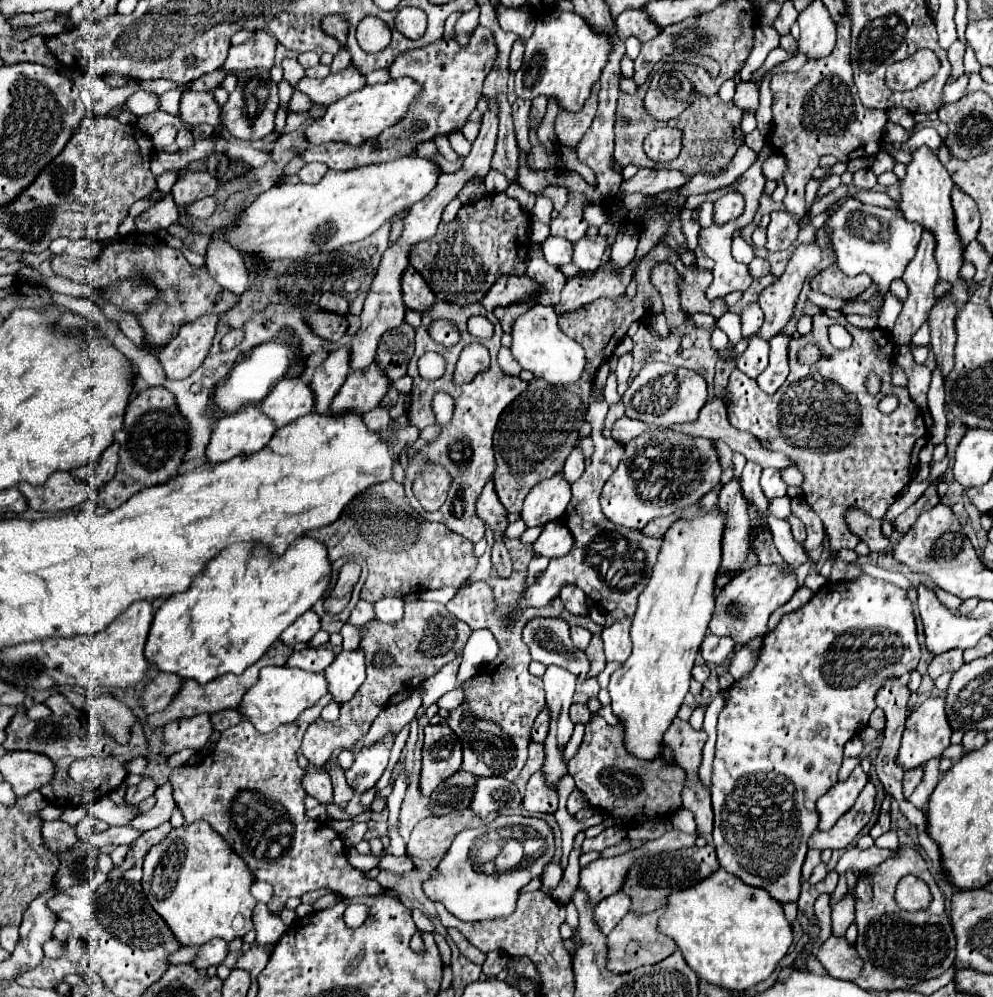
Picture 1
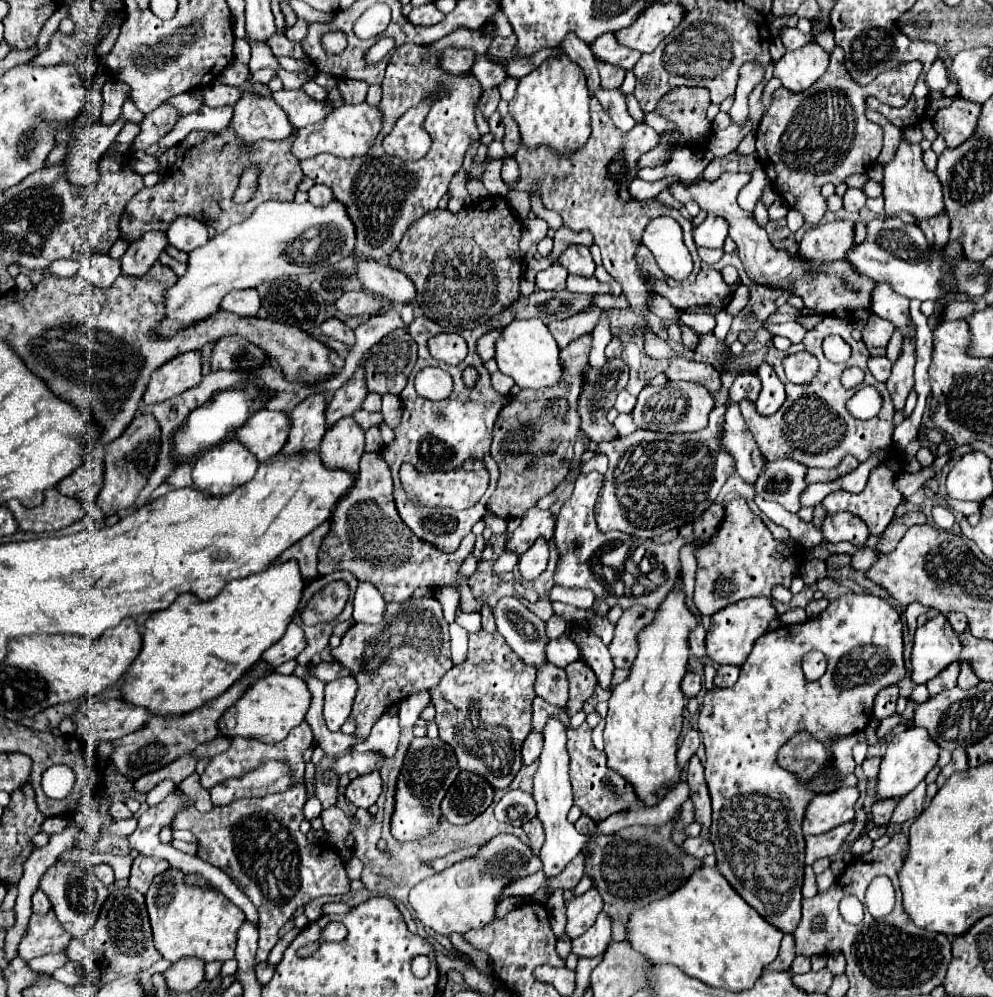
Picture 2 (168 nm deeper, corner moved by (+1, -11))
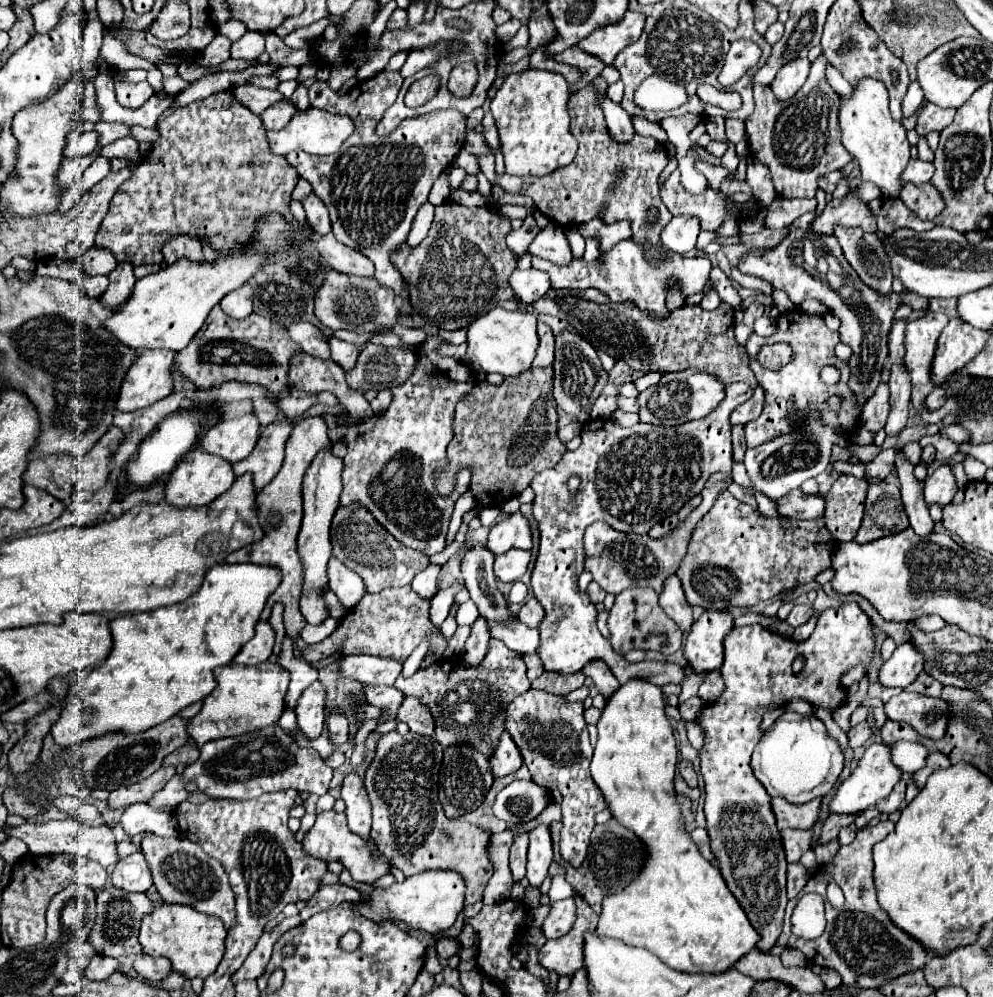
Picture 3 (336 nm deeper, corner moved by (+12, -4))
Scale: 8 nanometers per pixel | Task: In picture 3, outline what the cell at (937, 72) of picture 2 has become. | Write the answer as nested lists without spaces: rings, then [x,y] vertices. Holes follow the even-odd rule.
[[[914,79],[914,81],[910,83],[910,87],[908,87],[908,93],[906,93],[904,101],[902,101],[902,109],[904,109],[904,117],[912,115],[912,113],[916,111],[916,107],[918,107],[918,105],[922,103],[922,99],[924,99],[924,91],[922,91],[922,87],[920,87],[918,79]]]

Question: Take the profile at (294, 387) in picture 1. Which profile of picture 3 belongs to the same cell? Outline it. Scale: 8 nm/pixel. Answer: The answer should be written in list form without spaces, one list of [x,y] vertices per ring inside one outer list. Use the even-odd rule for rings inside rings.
[[[246,413],[236,419],[220,421],[208,429],[200,445],[208,453],[224,455],[230,463],[246,459],[260,439],[260,421],[254,413]]]

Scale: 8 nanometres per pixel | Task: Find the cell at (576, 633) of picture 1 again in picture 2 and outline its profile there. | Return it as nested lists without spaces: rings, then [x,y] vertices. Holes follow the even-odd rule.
[[[561,636],[561,638],[547,642],[545,655],[549,663],[565,668],[570,663],[579,660],[579,648],[567,636]]]

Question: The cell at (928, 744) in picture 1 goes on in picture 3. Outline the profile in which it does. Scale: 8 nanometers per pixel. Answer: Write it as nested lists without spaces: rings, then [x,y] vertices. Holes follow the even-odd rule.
[[[878,741],[878,743],[872,743],[864,751],[862,759],[858,761],[858,767],[838,787],[838,793],[834,795],[834,799],[830,803],[830,811],[832,813],[860,813],[860,811],[866,811],[868,807],[876,805],[876,801],[880,801],[880,799],[884,799],[884,797],[890,795],[892,787],[902,777],[902,769],[892,763],[892,747],[894,745],[888,745],[884,741]]]

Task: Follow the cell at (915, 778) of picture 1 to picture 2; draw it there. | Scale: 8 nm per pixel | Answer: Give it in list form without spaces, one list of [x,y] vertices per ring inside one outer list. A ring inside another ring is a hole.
[[[881,800],[881,802],[875,802],[871,806],[871,820],[867,820],[867,824],[865,824],[865,832],[869,832],[875,826],[885,826],[889,822],[895,806],[897,806],[897,800]]]

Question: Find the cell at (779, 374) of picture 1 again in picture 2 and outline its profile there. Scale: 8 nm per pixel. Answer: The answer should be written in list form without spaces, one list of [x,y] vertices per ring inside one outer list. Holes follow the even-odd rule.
[[[761,364],[757,368],[757,372],[759,372],[759,378],[761,378],[763,390],[761,390],[761,394],[755,402],[755,410],[761,416],[771,416],[785,402],[785,388],[783,388],[781,380],[777,378],[777,374],[771,370],[769,364]]]

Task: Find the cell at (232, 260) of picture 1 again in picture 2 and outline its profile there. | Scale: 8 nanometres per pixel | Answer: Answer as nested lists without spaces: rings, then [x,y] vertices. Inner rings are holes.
[[[239,290],[239,292],[231,292],[227,294],[227,298],[223,298],[221,308],[225,312],[237,314],[237,316],[257,316],[261,306],[259,294],[257,290]]]

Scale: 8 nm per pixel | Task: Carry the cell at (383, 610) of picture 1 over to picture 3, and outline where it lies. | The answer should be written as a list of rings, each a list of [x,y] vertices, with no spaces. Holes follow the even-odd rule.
[[[334,557],[328,563],[328,583],[330,583],[330,589],[336,593],[336,597],[340,599],[340,603],[346,609],[356,607],[356,603],[360,603],[360,599],[366,595],[362,577],[356,575],[352,569],[344,567]]]

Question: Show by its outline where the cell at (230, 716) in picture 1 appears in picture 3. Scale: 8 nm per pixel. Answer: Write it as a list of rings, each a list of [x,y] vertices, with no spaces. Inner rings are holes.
[[[184,745],[176,749],[172,755],[164,759],[164,765],[180,765],[180,763],[194,763],[200,757],[200,749],[196,745]]]

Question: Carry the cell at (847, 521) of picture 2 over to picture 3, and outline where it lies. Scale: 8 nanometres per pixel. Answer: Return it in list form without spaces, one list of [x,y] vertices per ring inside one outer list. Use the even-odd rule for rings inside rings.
[[[792,491],[786,499],[780,499],[778,513],[794,519],[818,519],[824,517],[824,499],[818,495],[802,495],[800,491]]]

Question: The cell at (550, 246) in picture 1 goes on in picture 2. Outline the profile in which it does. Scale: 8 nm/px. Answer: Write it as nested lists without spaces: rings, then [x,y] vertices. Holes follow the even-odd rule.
[[[553,264],[545,270],[541,270],[535,278],[535,286],[537,290],[563,290],[565,288],[565,278],[567,278],[567,270],[561,264]]]

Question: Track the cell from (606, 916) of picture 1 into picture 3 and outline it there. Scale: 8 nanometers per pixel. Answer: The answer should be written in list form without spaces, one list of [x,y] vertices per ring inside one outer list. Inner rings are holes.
[[[576,897],[576,915],[574,927],[564,937],[548,939],[538,953],[540,963],[546,969],[554,969],[558,975],[570,977],[584,965],[584,935],[596,931],[598,925],[598,915],[580,897]]]

